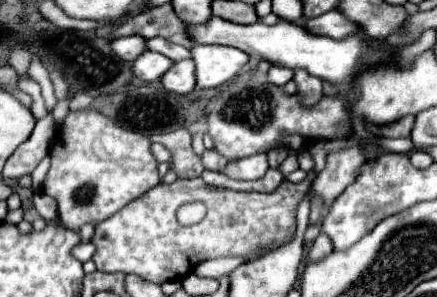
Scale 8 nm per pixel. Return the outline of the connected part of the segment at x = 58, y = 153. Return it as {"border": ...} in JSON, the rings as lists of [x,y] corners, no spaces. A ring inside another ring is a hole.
{"border":[[[69,110],[51,146],[51,168],[43,180],[43,192],[57,200],[59,222],[69,230],[79,230],[85,224],[97,226],[111,218],[159,182],[147,134],[121,128],[97,110]]]}

